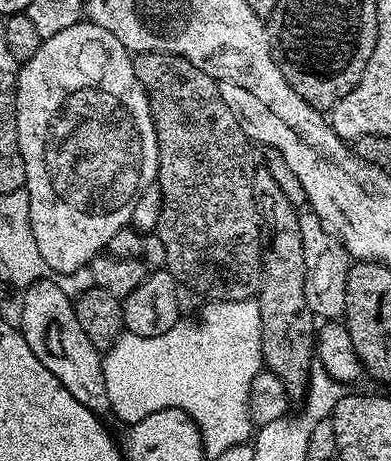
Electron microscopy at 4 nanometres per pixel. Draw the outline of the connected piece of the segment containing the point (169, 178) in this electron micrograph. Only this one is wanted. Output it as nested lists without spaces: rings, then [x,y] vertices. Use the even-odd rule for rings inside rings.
[[[140,53],[133,60],[133,71],[149,99],[149,107],[153,115],[153,127],[157,135],[159,144],[159,175],[157,184],[161,195],[163,196],[163,206],[161,207],[161,219],[157,235],[161,243],[165,243],[165,259],[167,264],[165,268],[175,276],[180,286],[192,289],[195,293],[204,293],[204,298],[213,301],[249,301],[258,294],[260,287],[263,285],[263,247],[265,244],[265,234],[261,228],[259,220],[259,208],[253,195],[253,175],[257,168],[255,157],[251,154],[253,142],[241,131],[241,123],[225,107],[225,99],[221,99],[219,94],[219,82],[210,77],[205,71],[193,67],[184,57],[178,57],[172,53]]]

